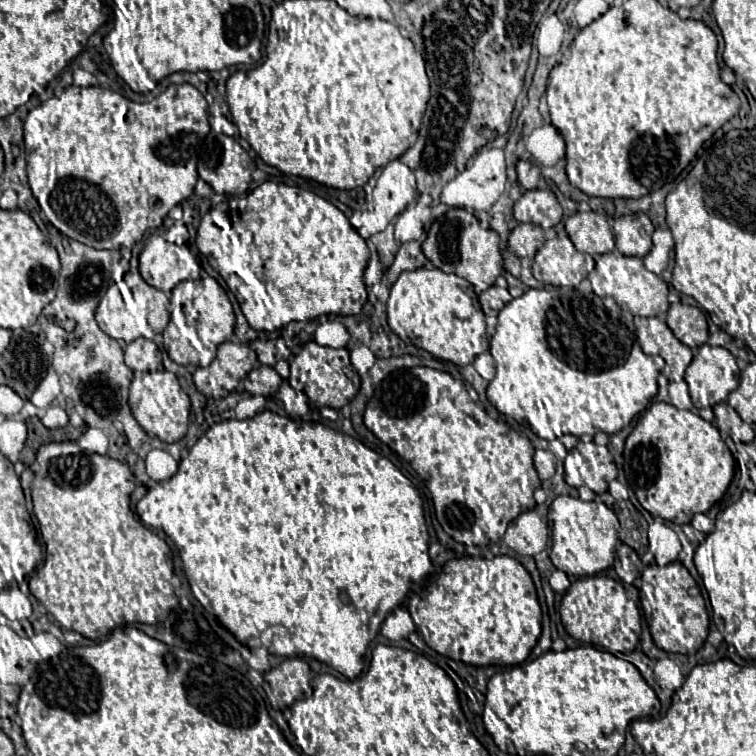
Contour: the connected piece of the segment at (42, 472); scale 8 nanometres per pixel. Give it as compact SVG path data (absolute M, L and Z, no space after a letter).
M50 442L46 446L38 448L38 456L36 456L36 478L32 484L32 502L34 502L34 514L38 518L39 531L46 542L46 560L42 570L36 570L28 580L30 592L36 600L42 602L42 606L46 608L48 614L54 616L55 621L64 631L74 631L90 640L98 640L102 636L106 636L110 630L114 630L116 626L122 624L160 624L168 618L170 610L178 606L178 598L175 595L177 587L176 575L173 569L172 550L170 546L156 536L152 530L148 530L144 524L140 524L134 518L134 512L130 510L130 494L134 492L134 474L130 472L126 462L114 460L110 456L100 456L100 454L92 454L92 452L84 452L78 448L76 442Z

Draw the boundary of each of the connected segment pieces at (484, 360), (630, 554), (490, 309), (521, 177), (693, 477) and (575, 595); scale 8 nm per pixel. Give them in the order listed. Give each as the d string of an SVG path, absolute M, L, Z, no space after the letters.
M482 352L474 362L472 366L476 368L476 372L484 378L484 380L492 380L494 374L496 374L496 368L494 368L494 358L490 352Z
M621 544L617 550L613 569L624 584L631 585L636 578L640 578L644 564L630 546Z
M492 286L492 288L488 288L486 292L482 292L480 296L478 296L478 300L480 300L480 306L482 306L482 310L484 310L486 324L488 331L494 330L498 319L498 312L512 300L512 296L510 296L510 292L506 290L506 288L498 288L498 286Z
M520 160L516 164L516 170L518 170L518 182L522 184L522 188L526 190L534 190L540 182L540 166L536 162L530 162L530 160Z
M654 402L640 416L632 434L626 438L624 474L644 510L674 524L688 524L694 514L708 512L712 504L716 504L724 496L734 476L734 458L720 438L716 426L702 420L694 411L678 409L666 402Z
M590 576L572 582L570 590L563 596L560 616L566 632L572 638L596 648L604 648L612 654L630 654L636 648L642 632L638 606L626 596L620 582L606 576Z

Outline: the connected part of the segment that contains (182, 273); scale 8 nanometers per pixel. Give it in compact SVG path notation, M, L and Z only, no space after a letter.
M152 234L140 254L140 274L150 286L170 294L176 284L200 277L200 263L187 244L178 246Z

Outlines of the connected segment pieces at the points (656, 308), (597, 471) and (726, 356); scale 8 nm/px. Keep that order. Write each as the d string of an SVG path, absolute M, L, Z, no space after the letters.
M618 250L594 256L596 268L590 272L588 280L598 296L610 296L620 306L624 306L632 316L658 316L664 318L670 304L668 304L668 284L656 276L654 272L646 270L642 258L622 256Z
M580 441L564 460L564 478L572 487L587 486L604 494L608 484L616 479L618 471L607 446L597 445L594 441Z
M700 346L684 376L690 398L696 408L708 408L724 402L740 384L740 368L726 348Z

